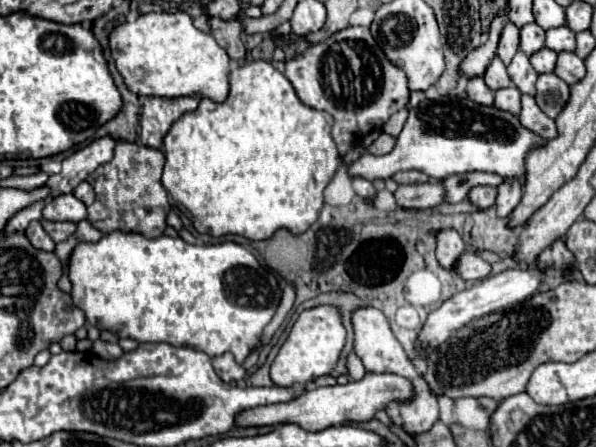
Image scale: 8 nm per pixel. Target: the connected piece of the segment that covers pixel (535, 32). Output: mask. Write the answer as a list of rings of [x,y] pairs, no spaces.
[[[528,23],[520,29],[520,49],[532,55],[544,47],[544,29],[536,23]]]

